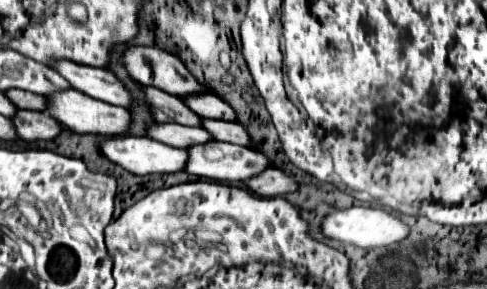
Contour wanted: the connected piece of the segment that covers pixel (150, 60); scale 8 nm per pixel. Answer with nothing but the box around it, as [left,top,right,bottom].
[121,47,205,97]

